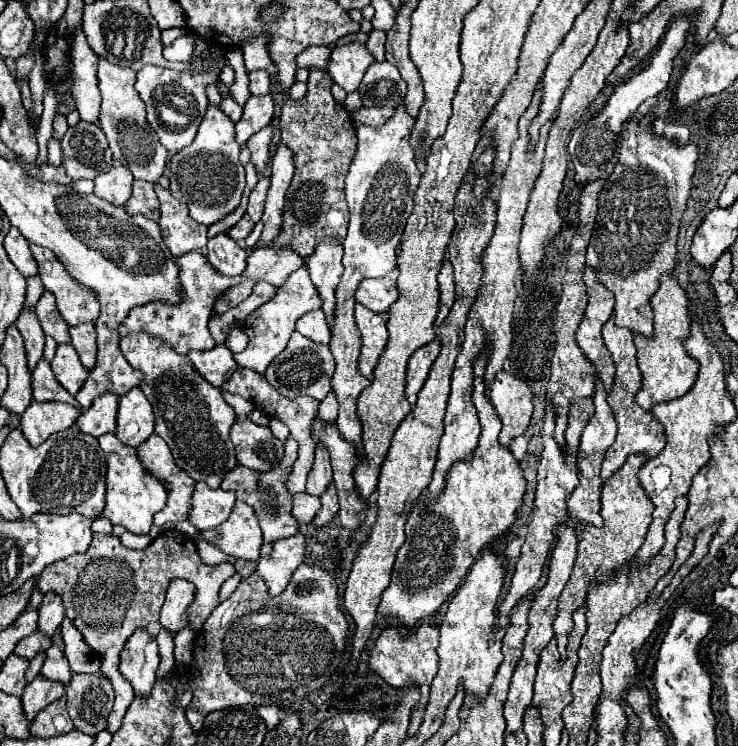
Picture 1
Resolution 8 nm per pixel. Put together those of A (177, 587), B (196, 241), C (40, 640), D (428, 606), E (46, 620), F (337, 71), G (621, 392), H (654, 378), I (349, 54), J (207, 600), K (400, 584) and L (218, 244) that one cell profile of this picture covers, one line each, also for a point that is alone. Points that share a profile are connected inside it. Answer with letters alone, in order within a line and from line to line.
A
B
C
D K
E
F I
G
H
J
L

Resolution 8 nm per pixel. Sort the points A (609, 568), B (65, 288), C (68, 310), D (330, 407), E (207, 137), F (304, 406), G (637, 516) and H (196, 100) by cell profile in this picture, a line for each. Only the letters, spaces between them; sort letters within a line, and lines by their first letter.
A G
B C
D
E
F
H

